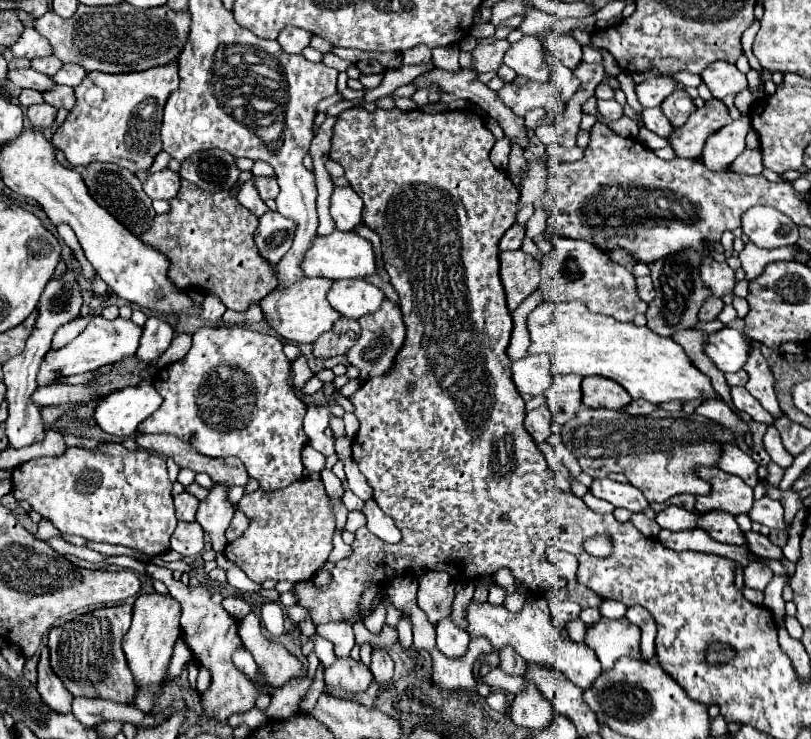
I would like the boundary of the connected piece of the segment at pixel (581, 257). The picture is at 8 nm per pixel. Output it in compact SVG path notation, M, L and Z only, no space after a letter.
M553 238L553 248L541 260L541 270L545 272L543 280L543 302L569 302L581 300L587 310L597 314L607 314L623 322L633 320L635 314L645 314L649 308L637 294L635 276L625 270L625 266L613 262L609 254L589 246L589 242L571 240L571 238Z

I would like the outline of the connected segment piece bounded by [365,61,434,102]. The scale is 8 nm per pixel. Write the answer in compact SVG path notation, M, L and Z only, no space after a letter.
M430 61L425 65L399 66L399 68L385 70L383 82L381 82L377 88L365 92L365 102L375 102L375 100L381 100L381 98L385 98L385 96L391 96L399 86L411 84L417 76L421 76L425 70L429 70L433 67L434 65L432 61Z

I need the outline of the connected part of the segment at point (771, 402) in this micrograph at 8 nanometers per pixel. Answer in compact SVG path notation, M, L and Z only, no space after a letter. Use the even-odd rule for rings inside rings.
M753 344L753 358L745 364L745 370L749 374L749 382L745 384L747 392L761 402L761 406L773 416L773 418L783 418L775 394L775 378L773 372L769 370L765 358L759 352L759 344Z

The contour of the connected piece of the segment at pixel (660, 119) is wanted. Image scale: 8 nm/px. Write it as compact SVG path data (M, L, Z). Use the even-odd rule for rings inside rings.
M659 106L643 110L643 124L645 124L645 128L649 128L651 132L655 132L657 136L663 136L663 138L669 138L675 130L671 126L671 122L667 122L667 118Z

